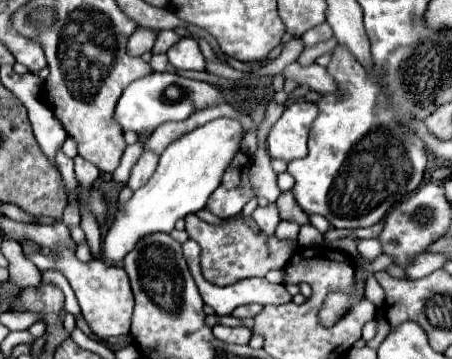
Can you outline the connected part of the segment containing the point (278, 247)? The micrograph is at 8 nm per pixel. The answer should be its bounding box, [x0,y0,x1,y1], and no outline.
[185,216,297,286]

